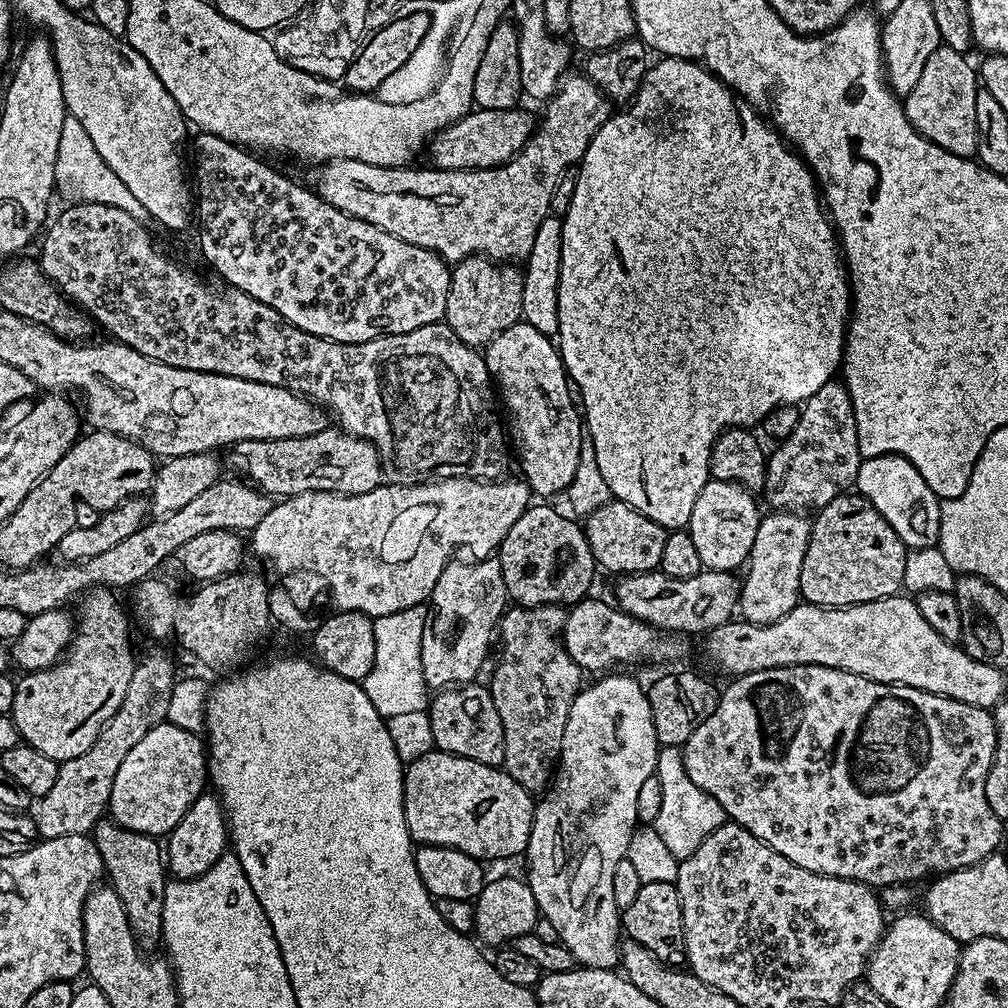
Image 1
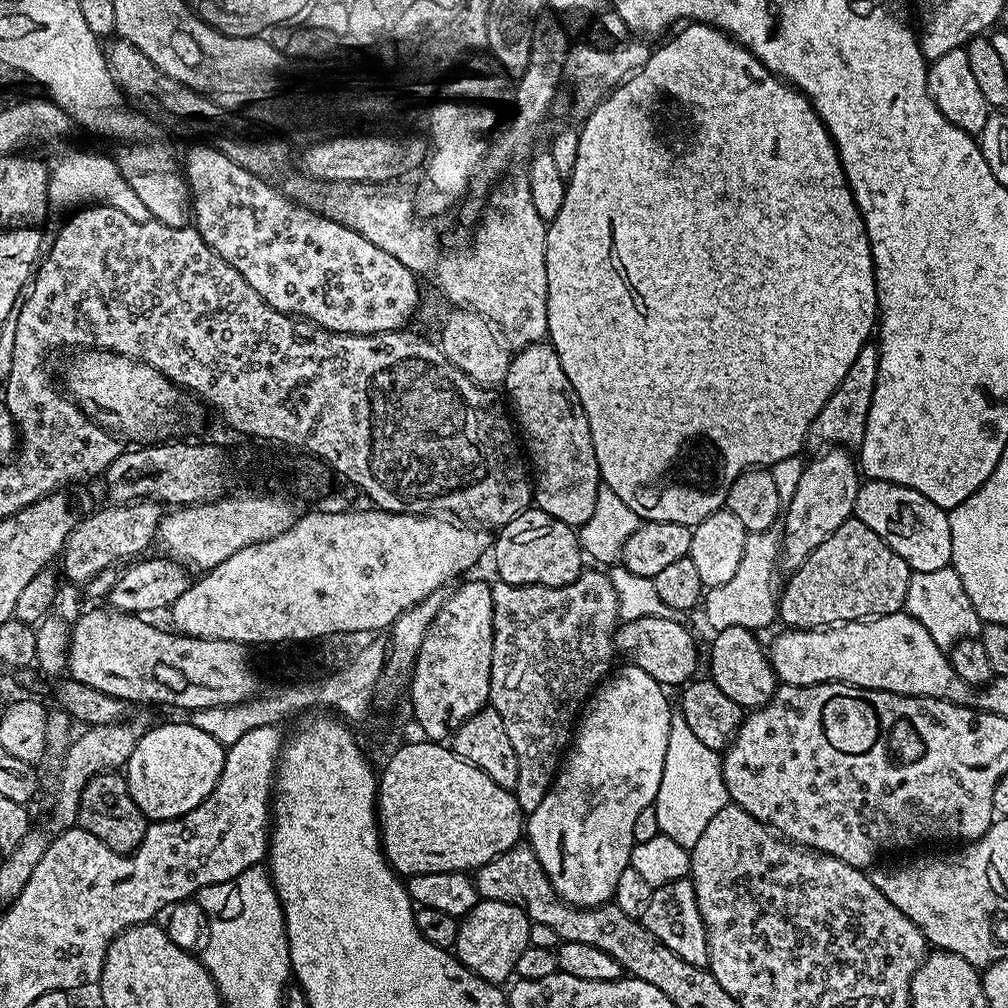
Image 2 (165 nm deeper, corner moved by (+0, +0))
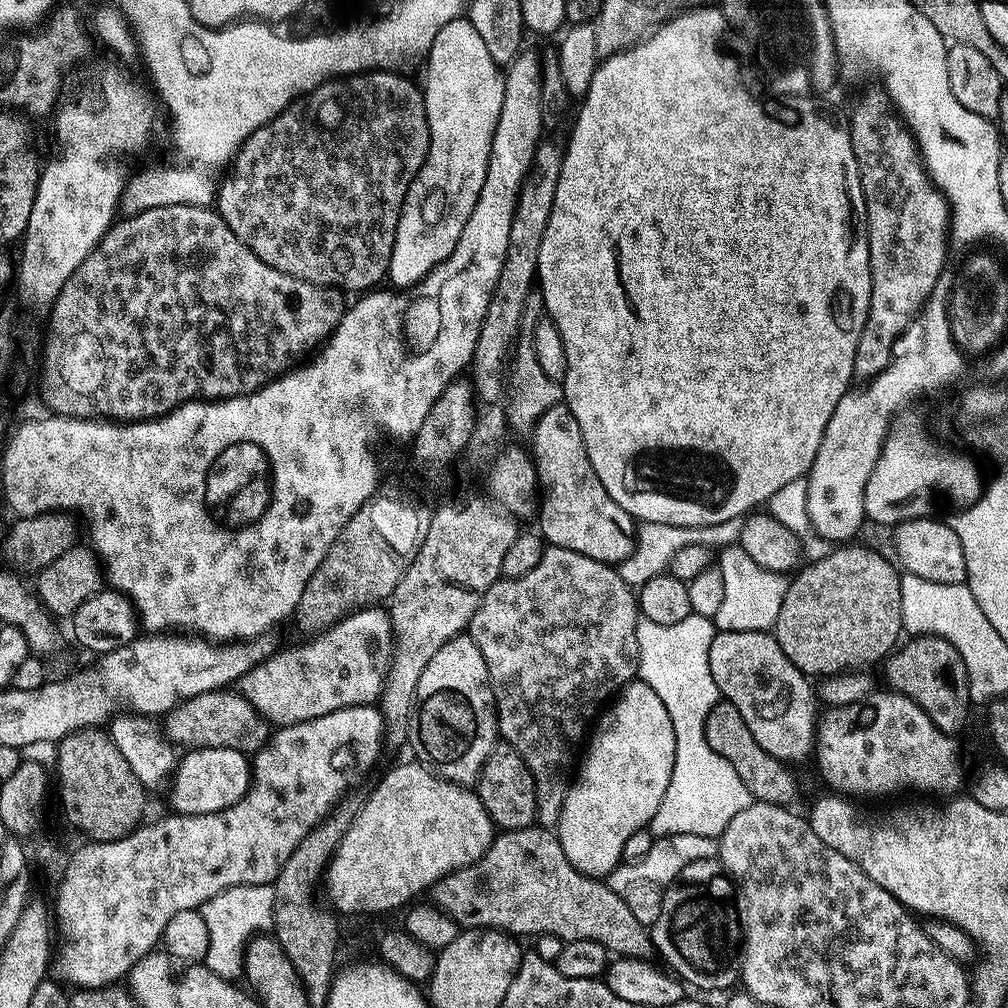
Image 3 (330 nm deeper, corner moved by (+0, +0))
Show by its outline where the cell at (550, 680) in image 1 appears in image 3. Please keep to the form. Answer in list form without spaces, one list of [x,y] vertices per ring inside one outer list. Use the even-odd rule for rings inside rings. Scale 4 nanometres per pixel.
[[[551,546],[545,547],[544,554],[538,562],[538,566],[534,566],[534,570],[530,570],[521,576],[495,580],[485,590],[480,605],[476,607],[476,612],[472,616],[472,621],[468,624],[466,632],[467,635],[472,637],[472,641],[478,646],[478,650],[482,650],[482,658],[488,667],[488,680],[491,682],[492,695],[496,700],[497,731],[501,739],[520,754],[535,780],[536,822],[539,827],[553,829],[560,817],[562,802],[565,800],[568,789],[566,770],[570,760],[576,756],[576,747],[579,746],[580,739],[582,739],[581,744],[585,739],[584,727],[587,726],[588,719],[590,719],[590,724],[593,717],[600,712],[605,701],[615,697],[625,684],[637,679],[639,660],[635,628],[641,617],[641,613],[638,611],[637,593],[631,585],[623,580],[613,565],[603,564],[594,558],[586,558],[586,554],[578,554],[574,550]]]

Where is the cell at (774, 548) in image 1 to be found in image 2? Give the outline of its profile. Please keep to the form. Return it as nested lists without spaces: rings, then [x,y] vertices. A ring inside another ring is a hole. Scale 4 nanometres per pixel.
[[[832,446],[821,456],[810,459],[804,465],[804,473],[799,479],[794,496],[788,500],[782,512],[782,564],[788,570],[799,568],[801,562],[808,557],[842,522],[853,519],[854,498],[858,498],[858,490],[862,483],[857,461],[851,451],[839,446]]]

